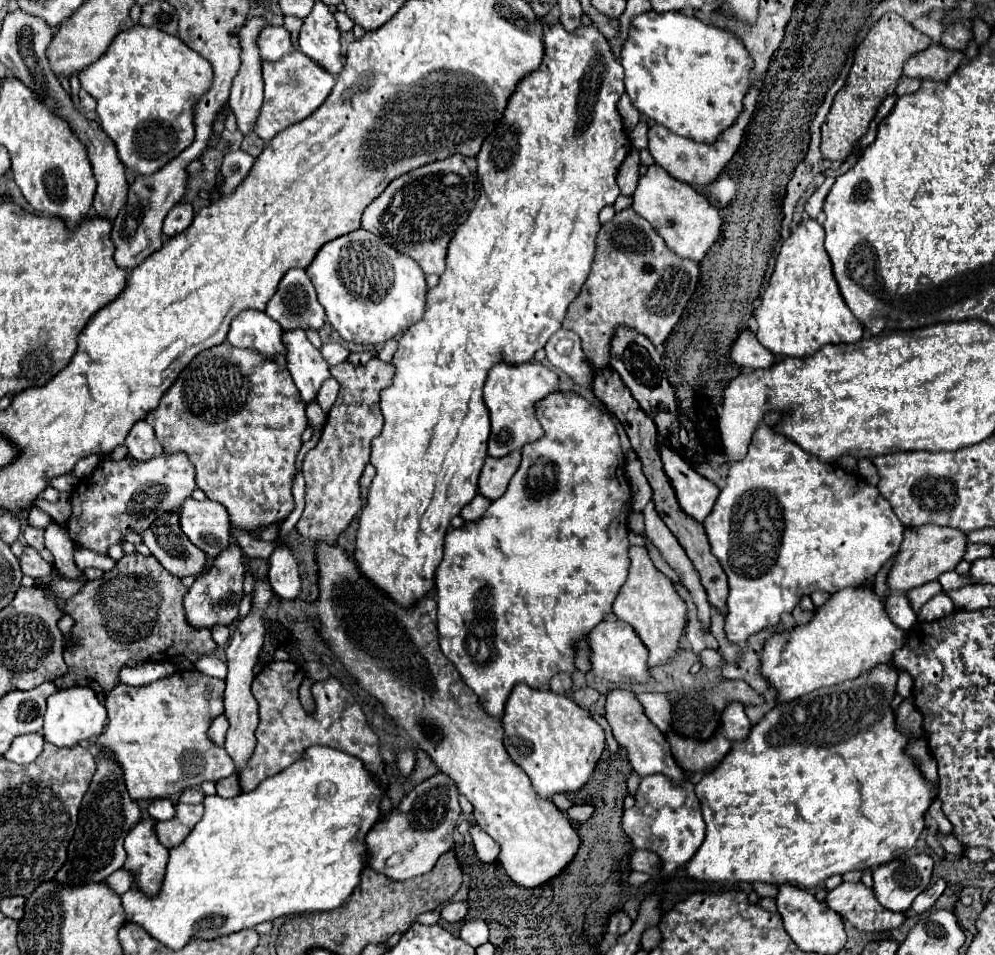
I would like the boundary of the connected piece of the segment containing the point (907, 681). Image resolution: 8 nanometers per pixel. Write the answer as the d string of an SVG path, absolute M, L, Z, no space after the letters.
M899 672L899 682L897 682L897 694L901 698L909 698L911 696L911 688L913 688L913 680L907 672Z

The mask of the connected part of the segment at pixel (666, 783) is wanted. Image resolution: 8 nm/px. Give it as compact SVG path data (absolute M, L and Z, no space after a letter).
M653 774L641 778L633 798L635 806L623 812L621 828L635 848L653 850L661 858L661 878L667 880L693 858L705 838L705 822L701 816L699 800L693 792L693 784L685 780L675 788L669 778Z

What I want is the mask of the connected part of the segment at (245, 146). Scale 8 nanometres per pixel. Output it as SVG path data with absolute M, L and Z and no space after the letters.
M249 132L245 138L243 138L243 144L241 144L241 150L245 150L247 154L251 154L253 158L257 158L265 148L265 142L261 142L261 138L257 138L255 132Z

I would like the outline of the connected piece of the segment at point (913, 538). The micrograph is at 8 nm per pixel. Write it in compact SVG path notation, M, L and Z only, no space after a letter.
M925 524L925 526L919 526L919 528L907 528L903 544L901 544L899 558L895 560L895 564L891 566L891 570L887 574L889 590L909 592L917 586L923 586L925 582L935 580L939 574L953 570L955 564L963 560L965 546L967 546L965 534L961 530L955 530L955 528L949 528L949 526Z

